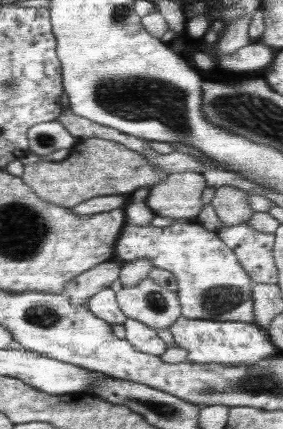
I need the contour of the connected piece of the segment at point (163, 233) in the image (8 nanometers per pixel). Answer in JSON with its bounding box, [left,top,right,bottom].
[113,223,253,322]

